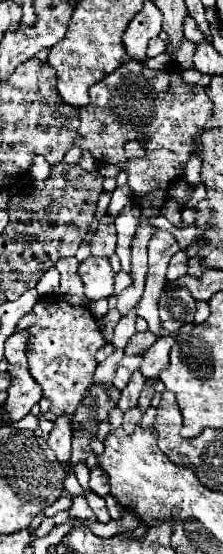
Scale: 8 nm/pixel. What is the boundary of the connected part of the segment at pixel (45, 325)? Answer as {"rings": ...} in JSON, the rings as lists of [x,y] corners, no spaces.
{"rings":[[[60,297],[40,299],[32,311],[18,321],[16,329],[26,329],[30,335],[26,345],[30,375],[42,387],[44,399],[50,401],[50,413],[72,415],[82,395],[86,395],[86,387],[92,383],[96,369],[94,353],[106,345],[90,309],[70,305]]]}

